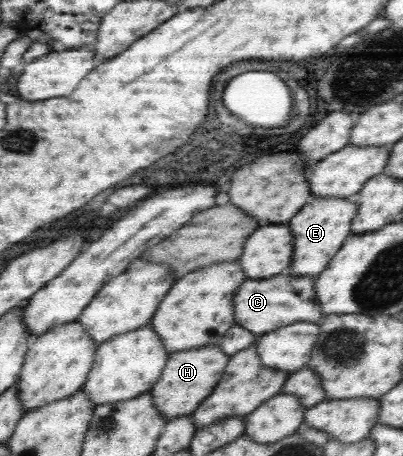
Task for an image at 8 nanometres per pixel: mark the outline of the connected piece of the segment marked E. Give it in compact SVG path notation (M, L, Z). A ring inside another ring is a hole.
M312 197L285 223L292 234L290 274L313 279L350 235L350 224L356 213L356 202L347 197Z

